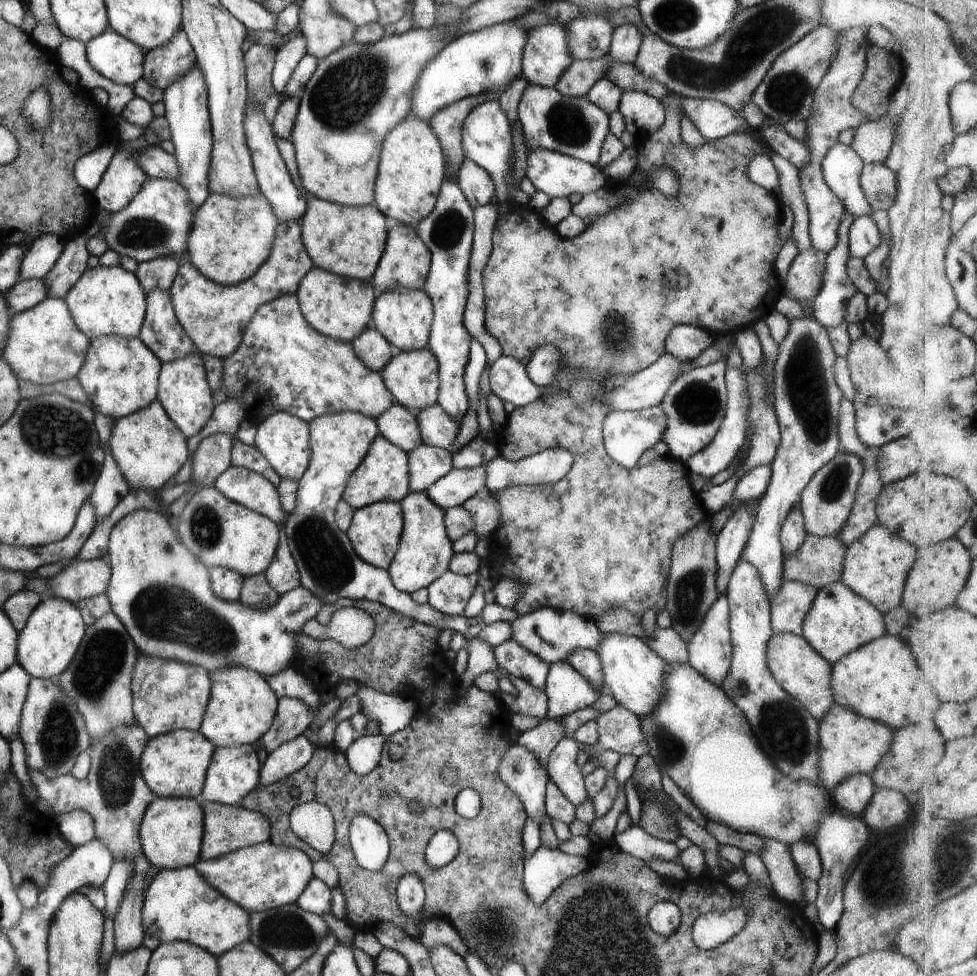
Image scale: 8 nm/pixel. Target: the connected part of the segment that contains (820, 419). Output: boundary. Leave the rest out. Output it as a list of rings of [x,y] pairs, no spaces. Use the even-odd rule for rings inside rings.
[[[806,313],[802,318],[790,320],[790,330],[779,343],[778,356],[774,364],[774,410],[781,430],[781,442],[772,467],[772,476],[766,492],[758,504],[756,522],[740,558],[756,567],[766,592],[772,602],[780,590],[784,578],[784,555],[780,531],[788,510],[800,502],[804,486],[810,482],[816,470],[830,462],[840,450],[838,416],[840,398],[844,396],[836,384],[834,360],[836,352],[828,336],[828,327]]]

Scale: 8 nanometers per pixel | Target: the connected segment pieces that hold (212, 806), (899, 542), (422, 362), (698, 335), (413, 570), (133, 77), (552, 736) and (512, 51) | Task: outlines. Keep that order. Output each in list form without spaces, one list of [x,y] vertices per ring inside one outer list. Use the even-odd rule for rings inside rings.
[[[200,801],[200,806],[204,810],[204,836],[199,856],[202,861],[212,860],[235,850],[266,842],[271,836],[271,824],[265,813],[248,810],[240,804],[225,805]]]
[[[876,523],[856,542],[847,546],[841,581],[858,596],[871,602],[880,612],[886,613],[901,605],[903,588],[916,558],[917,548],[892,534],[886,526]]]
[[[429,347],[420,350],[401,350],[400,354],[396,354],[379,373],[394,400],[411,411],[417,413],[437,403],[440,388],[439,366]]]
[[[676,325],[666,337],[665,350],[689,367],[706,348],[715,344],[717,336],[692,325]]]
[[[409,492],[401,501],[404,528],[400,536],[400,544],[392,564],[388,567],[388,574],[398,590],[412,594],[416,590],[428,588],[436,578],[440,578],[448,570],[448,564],[454,556],[452,540],[448,538],[444,512],[436,502],[428,498],[426,492]]]
[[[112,27],[85,45],[90,66],[104,78],[130,86],[143,78],[144,50]]]
[[[543,718],[536,726],[526,730],[518,737],[517,744],[528,748],[536,756],[536,760],[546,767],[553,748],[566,737],[564,734],[564,718]]]
[[[506,21],[466,32],[452,40],[433,60],[428,60],[428,64],[420,72],[420,78],[416,80],[412,90],[411,116],[429,122],[438,110],[454,104],[457,100],[494,92],[510,84],[523,72],[523,52],[530,30],[532,27],[518,26],[516,22]]]

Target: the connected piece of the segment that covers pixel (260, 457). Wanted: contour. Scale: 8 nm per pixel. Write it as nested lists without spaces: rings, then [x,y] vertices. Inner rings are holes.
[[[234,437],[231,450],[231,466],[248,468],[267,478],[274,486],[280,484],[281,476],[272,468],[264,454],[255,445],[247,445]]]

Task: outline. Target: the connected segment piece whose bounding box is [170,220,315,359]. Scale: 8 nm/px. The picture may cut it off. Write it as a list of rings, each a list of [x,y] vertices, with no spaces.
[[[279,221],[268,260],[248,280],[226,286],[208,280],[188,259],[179,266],[170,287],[170,298],[180,324],[196,344],[198,353],[225,359],[236,352],[244,330],[260,306],[283,294],[296,294],[300,280],[315,265],[302,242],[301,222]]]

